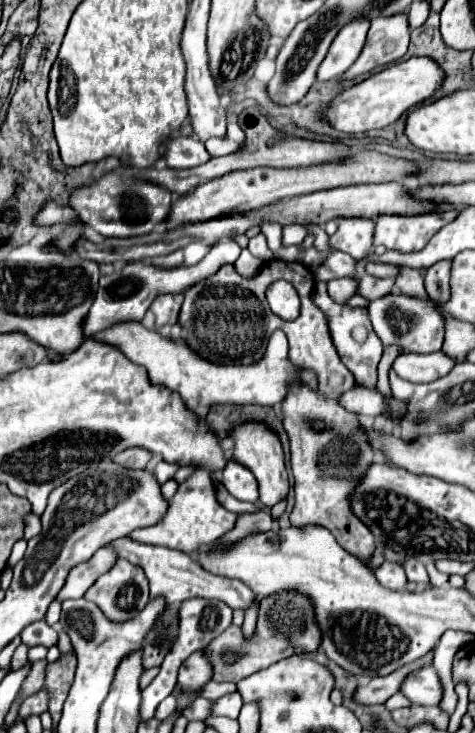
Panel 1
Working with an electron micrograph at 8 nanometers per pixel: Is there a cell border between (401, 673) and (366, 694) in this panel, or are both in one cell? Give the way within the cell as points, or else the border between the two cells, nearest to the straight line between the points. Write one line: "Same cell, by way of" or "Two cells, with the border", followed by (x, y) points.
Same cell, by way of (382, 693), (369, 695)

